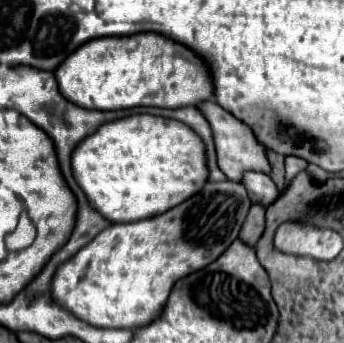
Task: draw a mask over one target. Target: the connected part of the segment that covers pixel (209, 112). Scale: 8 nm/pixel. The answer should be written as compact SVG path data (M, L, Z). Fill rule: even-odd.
M212 100L200 102L198 110L204 114L204 118L208 120L210 128L212 128L212 136L214 136L214 144L216 144L218 168L226 174L228 180L238 182L242 172L246 172L246 170L258 170L258 172L264 172L264 174L270 172L270 166L268 166L268 160L266 160L266 150L256 142L254 134L248 132L248 128L244 128L244 124L240 120L236 120L230 112L226 112L224 108L220 108Z

